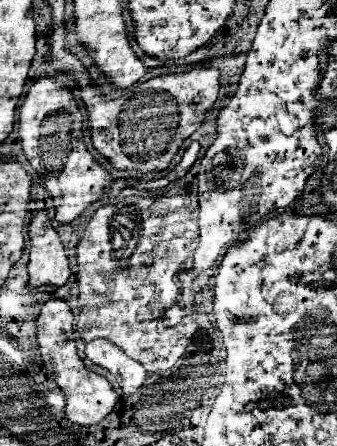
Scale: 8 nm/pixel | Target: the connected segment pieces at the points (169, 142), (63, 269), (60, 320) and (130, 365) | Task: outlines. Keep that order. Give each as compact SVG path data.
M193 68L181 74L157 76L139 84L139 92L127 98L107 102L91 86L89 94L81 94L87 108L87 124L97 152L101 152L117 170L137 170L143 174L165 170L183 142L203 124L205 114L213 108L219 94L219 70Z
M49 226L43 230L31 230L31 254L29 254L29 288L45 284L63 286L69 276L69 260L59 240L59 234Z
M49 300L41 306L37 318L37 342L41 350L41 358L51 360L51 372L55 376L57 386L65 394L65 414L69 422L79 426L93 426L99 424L117 404L117 394L107 382L107 378L91 372L85 368L81 358L77 356L77 348L73 342L73 312L65 300Z
M109 340L87 342L85 356L93 364L109 370L121 384L121 390L125 396L133 394L137 388L141 388L145 384L143 366L137 364L135 360L131 360L121 348L115 348L115 344L111 344Z

